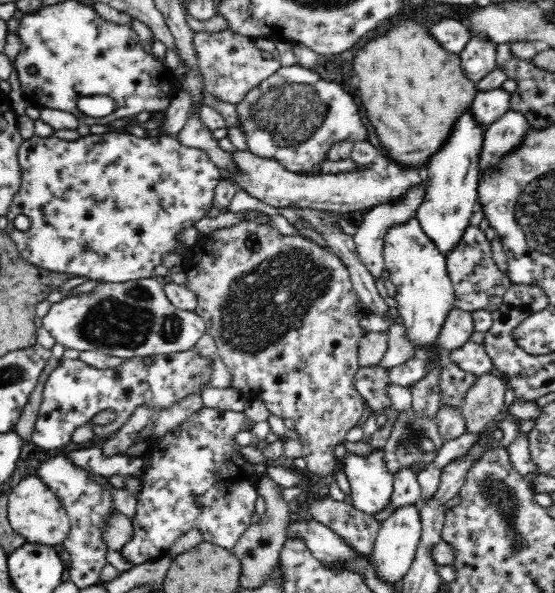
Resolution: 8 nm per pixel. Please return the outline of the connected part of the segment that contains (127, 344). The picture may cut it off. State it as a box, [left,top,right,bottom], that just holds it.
[42,277,206,360]

